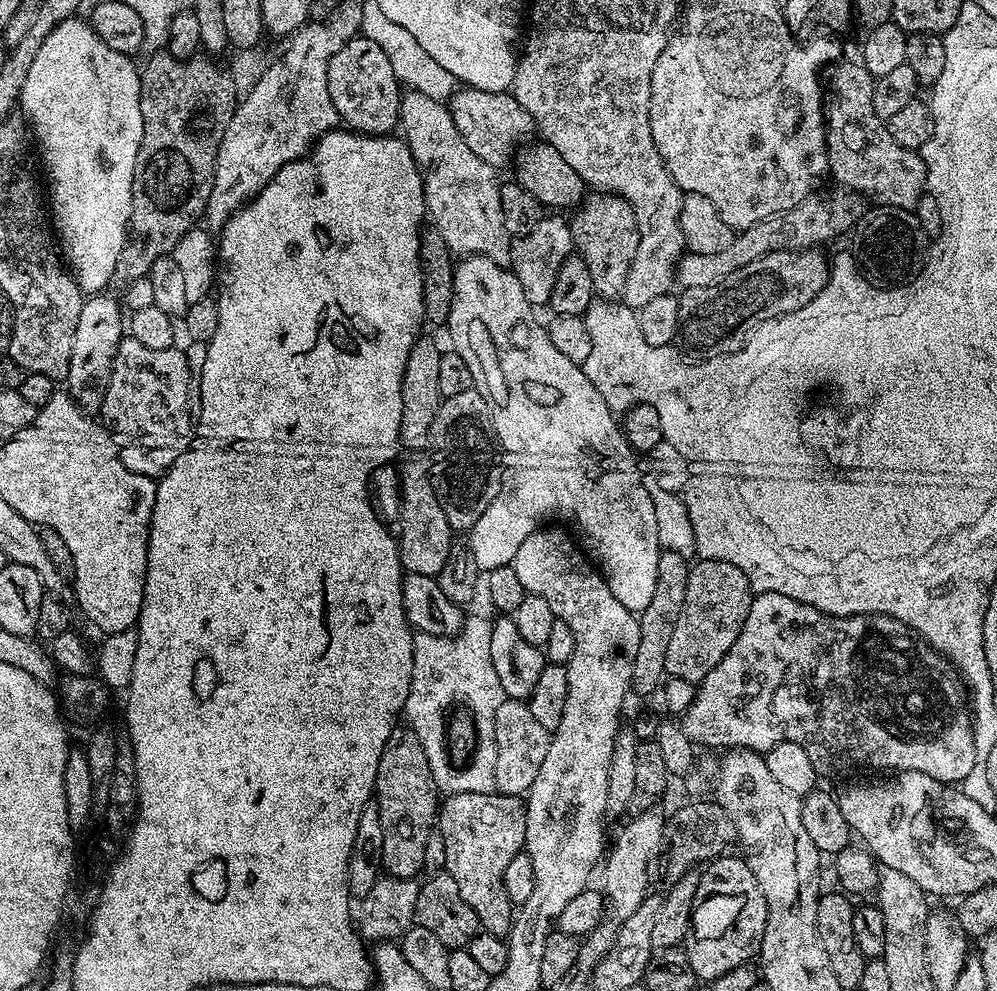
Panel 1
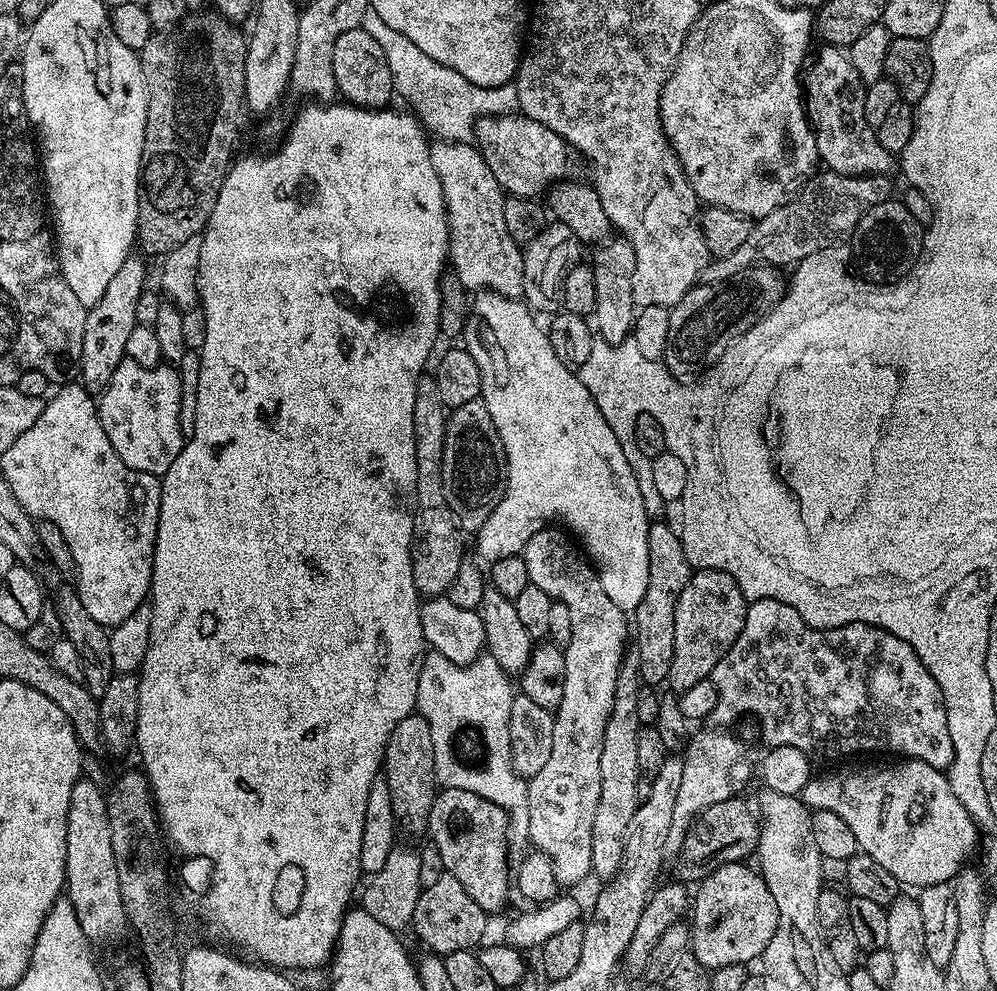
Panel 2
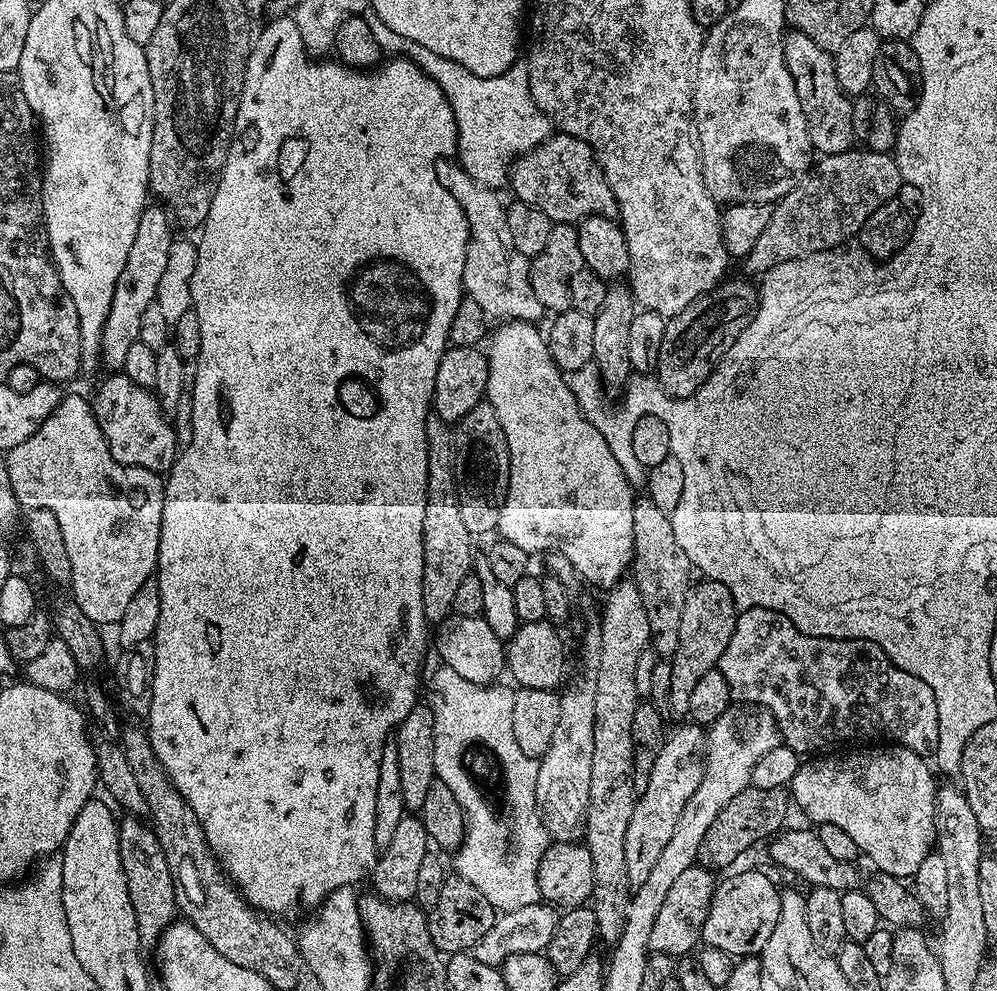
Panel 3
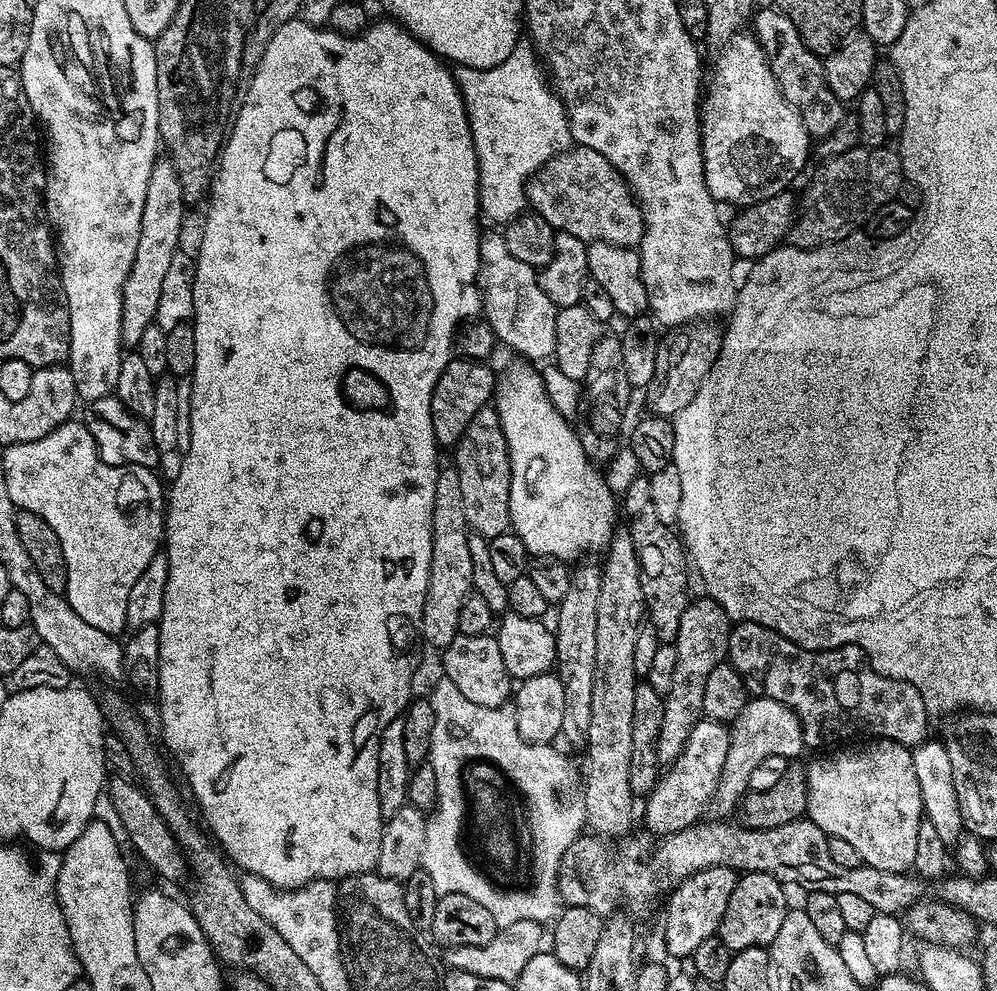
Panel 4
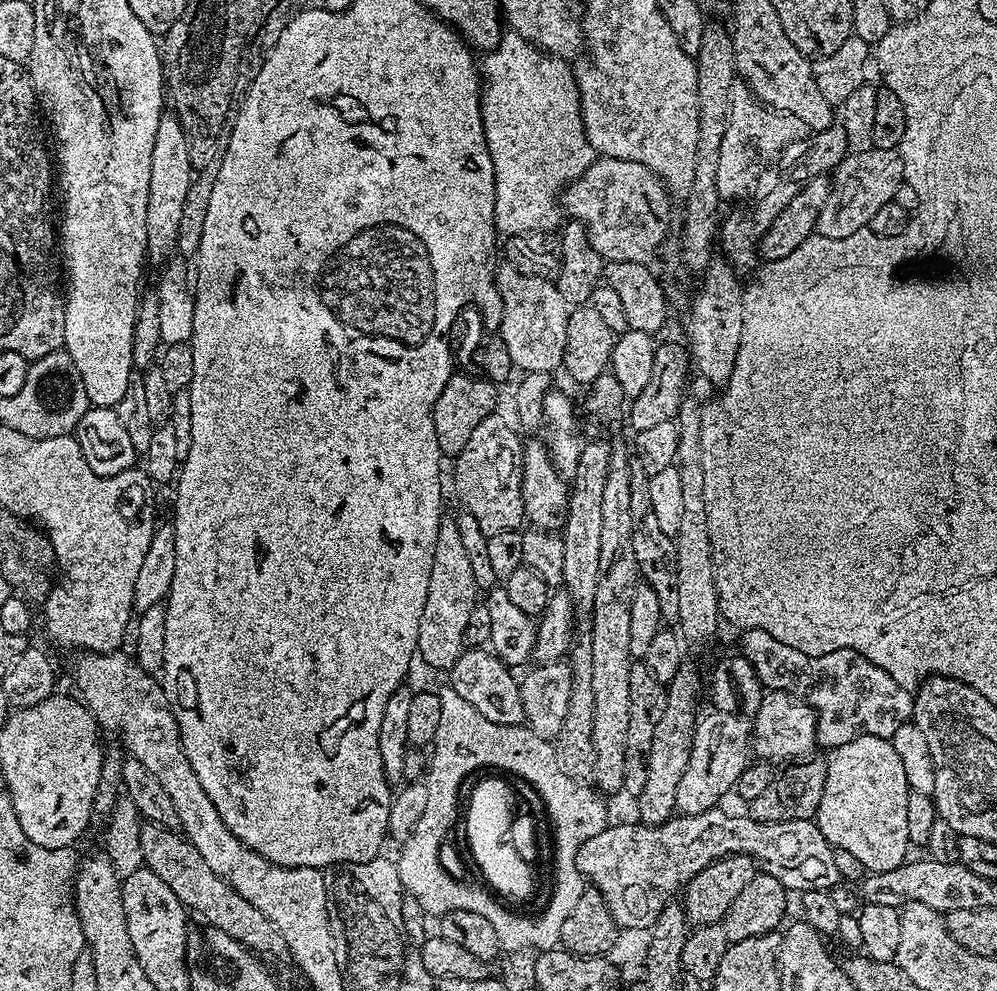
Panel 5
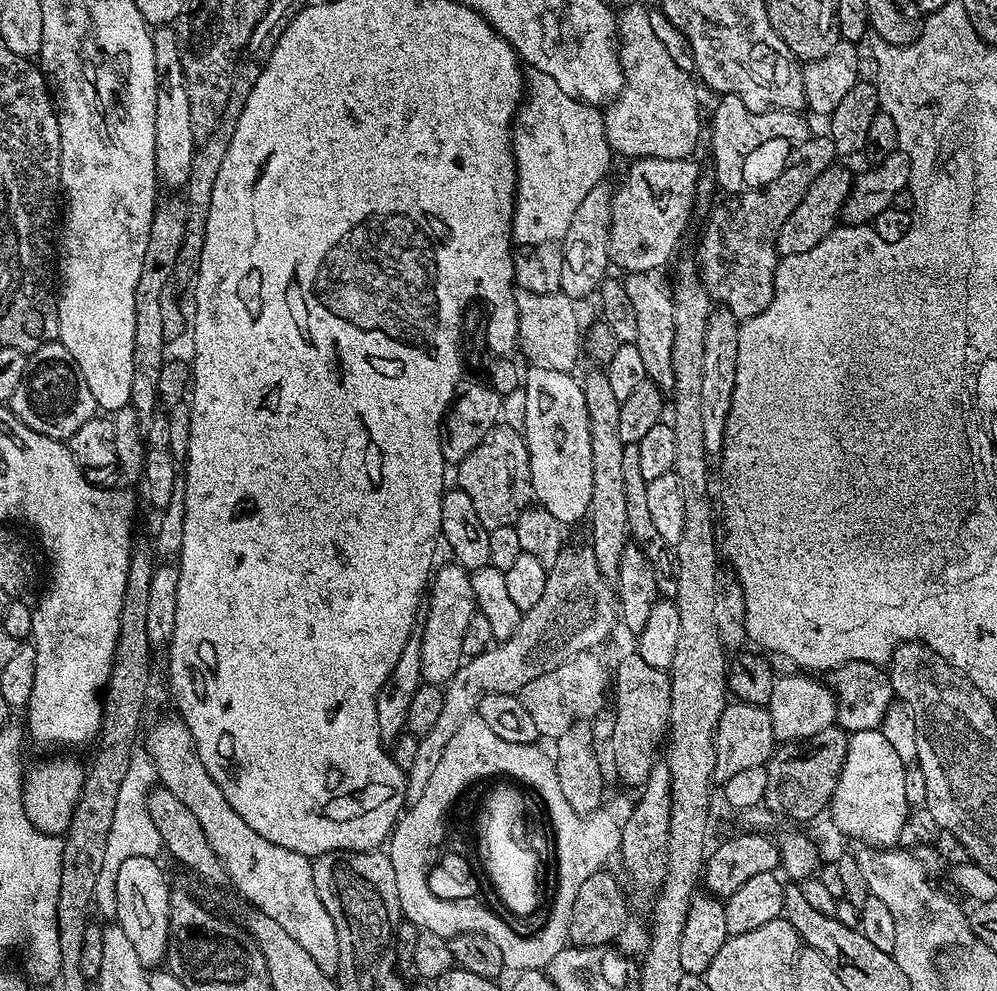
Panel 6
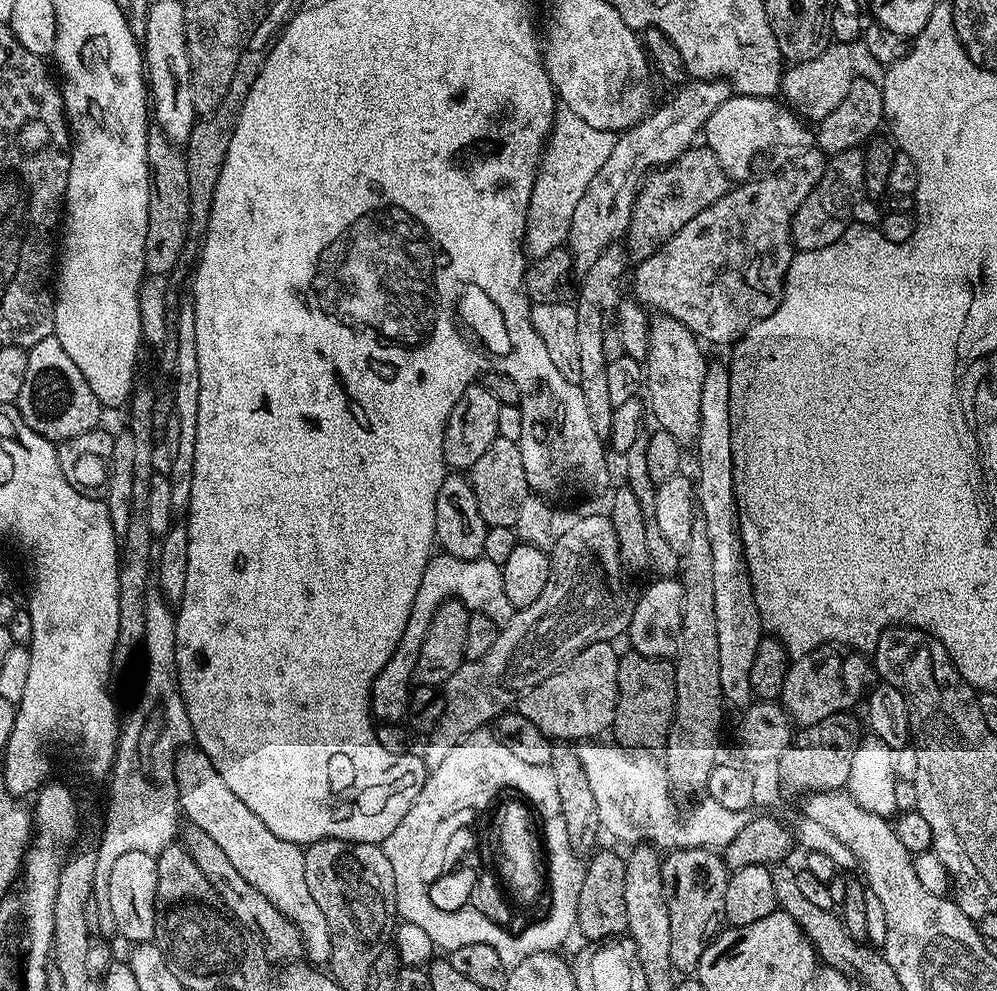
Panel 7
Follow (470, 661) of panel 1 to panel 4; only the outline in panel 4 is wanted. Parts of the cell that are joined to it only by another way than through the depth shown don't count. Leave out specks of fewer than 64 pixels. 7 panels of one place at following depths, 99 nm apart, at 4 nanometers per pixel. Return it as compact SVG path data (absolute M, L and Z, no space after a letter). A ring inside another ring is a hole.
M440 678L440 681L433 686L430 699L434 706L434 734L432 735L430 762L434 766L436 806L431 813L426 830L426 850L422 867L429 872L434 886L441 893L466 894L466 898L474 898L474 902L486 906L486 910L490 910L490 914L494 914L497 929L523 920L533 920L541 925L545 922L555 921L558 909L562 904L560 892L556 889L556 878L562 862L562 854L566 854L566 850L570 850L570 846L582 832L581 817L577 813L576 817L570 809L563 808L560 805L560 796L556 793L560 788L560 783L568 776L567 758L552 744L527 744L518 734L516 713L511 707L478 706L474 702L470 702L470 698L462 695L462 690L458 690L458 686L454 686L454 682L450 682L446 678ZM466 772L472 780L486 786L494 794L494 798L504 798L508 805L514 808L514 814L518 818L522 850L530 850L530 856L532 856L532 876L528 878L528 882L524 886L516 886L514 890L518 890L518 892L514 892L514 894L490 890L480 876L472 876L470 866L460 856L460 850L457 848L457 829L460 828L461 816L460 784L458 782L462 782Z

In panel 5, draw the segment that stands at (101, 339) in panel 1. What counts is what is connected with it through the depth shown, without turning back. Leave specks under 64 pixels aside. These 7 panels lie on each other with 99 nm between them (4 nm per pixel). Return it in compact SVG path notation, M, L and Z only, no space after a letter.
M174 114L161 115L158 130L154 134L154 150L150 153L150 194L146 202L146 256L158 266L163 265L176 252L178 225L182 218L182 205L186 202L186 190L194 169L186 150L186 136Z

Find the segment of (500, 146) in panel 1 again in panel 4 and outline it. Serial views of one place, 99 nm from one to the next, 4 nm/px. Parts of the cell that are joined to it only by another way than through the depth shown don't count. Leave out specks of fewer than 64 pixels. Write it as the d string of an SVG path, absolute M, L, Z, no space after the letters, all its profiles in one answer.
M573 146L566 151L558 153L553 160L547 160L536 173L528 179L526 189L526 200L531 211L536 212L557 232L574 234L574 238L591 242L594 240L605 240L614 246L623 248L636 248L644 233L644 215L640 213L640 205L636 197L628 189L628 184L618 174L618 170L612 168L598 150L590 150Z

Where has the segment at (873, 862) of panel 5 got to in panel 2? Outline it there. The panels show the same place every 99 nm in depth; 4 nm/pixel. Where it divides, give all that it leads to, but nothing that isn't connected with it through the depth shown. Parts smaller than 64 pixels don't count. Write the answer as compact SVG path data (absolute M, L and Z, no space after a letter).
M904 758L899 762L901 764L888 769L856 768L853 772L832 772L829 776L813 775L806 782L802 799L809 809L825 808L839 814L846 826L850 826L857 849L890 870L901 886L913 884L913 889L919 890L930 884L951 881L969 863L967 860L976 848L977 826L966 806L954 798L948 777L941 769L921 760Z

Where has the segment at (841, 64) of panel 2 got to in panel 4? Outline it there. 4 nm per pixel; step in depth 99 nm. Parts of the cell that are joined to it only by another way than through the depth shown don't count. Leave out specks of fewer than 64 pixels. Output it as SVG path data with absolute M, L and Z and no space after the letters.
M769 6L755 13L754 34L768 55L768 65L776 75L781 90L790 103L796 108L797 114L802 118L809 137L823 138L830 134L838 122L846 114L845 105L831 92L826 82L824 62L821 57L815 56L802 42L798 30L794 30L794 22L786 18L775 7Z

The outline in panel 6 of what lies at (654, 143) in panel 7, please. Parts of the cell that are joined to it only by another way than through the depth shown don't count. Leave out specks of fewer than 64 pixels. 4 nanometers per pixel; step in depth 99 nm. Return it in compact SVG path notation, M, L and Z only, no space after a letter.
M601 182L582 198L578 210L574 210L574 218L570 221L570 230L566 230L562 241L562 282L560 291L570 299L583 302L588 295L595 293L609 275L608 235L612 225L612 194L613 189Z

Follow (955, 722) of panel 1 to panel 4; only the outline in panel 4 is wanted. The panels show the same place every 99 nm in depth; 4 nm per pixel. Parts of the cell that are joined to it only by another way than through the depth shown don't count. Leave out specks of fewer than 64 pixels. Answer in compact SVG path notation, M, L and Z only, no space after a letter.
M737 623L728 634L727 663L738 670L746 690L753 696L769 696L774 702L782 702L800 719L804 743L809 749L844 740L865 732L868 738L896 740L899 744L917 746L929 739L930 717L922 694L910 682L892 680L878 674L868 663L867 655L857 644L844 644L841 648L829 648L825 652L811 652L770 630L761 624Z

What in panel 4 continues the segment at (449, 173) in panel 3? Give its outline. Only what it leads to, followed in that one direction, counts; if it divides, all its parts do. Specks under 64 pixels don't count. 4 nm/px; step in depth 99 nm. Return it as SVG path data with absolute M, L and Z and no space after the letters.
M485 231L480 238L480 275L478 287L482 297L482 316L491 326L495 339L513 348L517 357L528 362L549 359L554 350L554 322L557 307L540 285L537 269L510 254L503 231Z

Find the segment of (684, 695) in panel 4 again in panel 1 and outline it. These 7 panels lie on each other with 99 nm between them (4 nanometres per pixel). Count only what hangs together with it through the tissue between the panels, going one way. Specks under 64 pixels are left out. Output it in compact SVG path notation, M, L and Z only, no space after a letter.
M697 559L695 563L689 567L682 614L678 614L674 634L670 634L670 646L666 649L666 673L671 678L682 678L686 682L699 685L706 674L710 674L710 670L714 670L714 666L718 666L718 662L726 658L730 646L734 646L746 618L752 614L754 593L746 574L742 574L738 566L730 566L730 562L717 560Z

